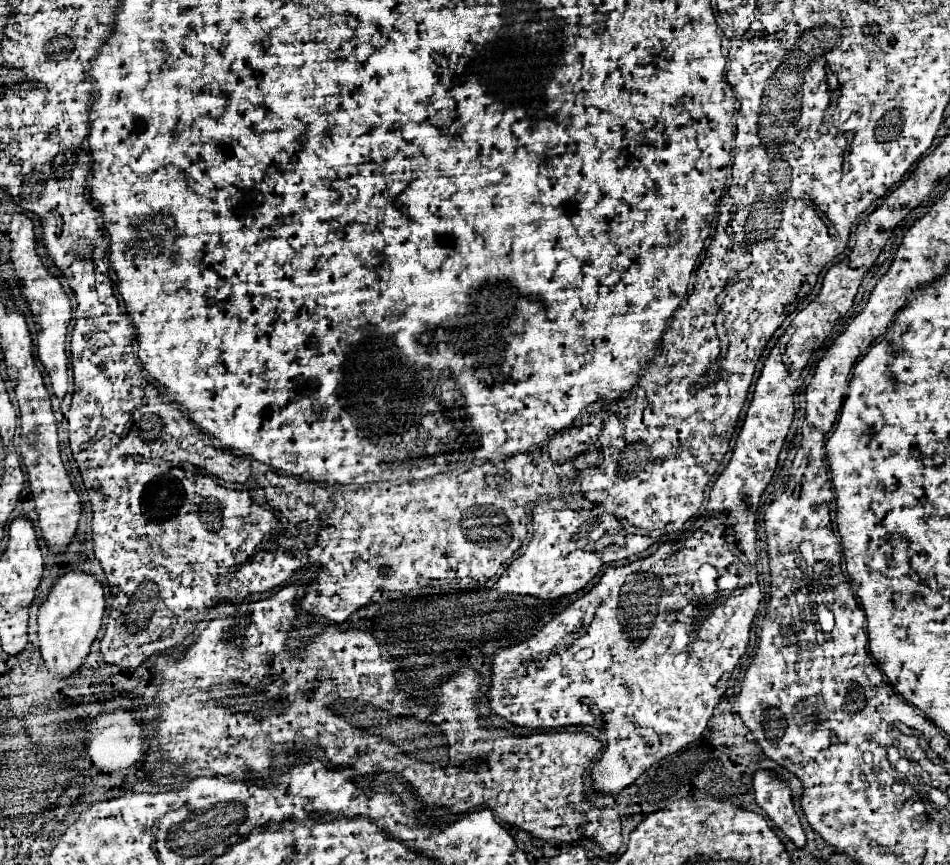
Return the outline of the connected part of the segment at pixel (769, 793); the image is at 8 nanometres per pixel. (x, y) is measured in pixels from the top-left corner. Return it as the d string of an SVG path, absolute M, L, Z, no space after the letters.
M758 770L754 774L754 792L756 804L766 812L774 826L778 826L798 848L802 848L806 838L794 810L788 782L772 770Z

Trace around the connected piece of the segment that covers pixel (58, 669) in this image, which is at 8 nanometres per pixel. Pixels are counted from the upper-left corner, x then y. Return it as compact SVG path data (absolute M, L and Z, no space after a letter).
M76 566L56 578L46 600L40 604L38 612L38 640L40 654L46 662L46 668L58 676L70 676L84 664L86 654L100 630L104 614L104 592L102 584L94 574L82 572Z

